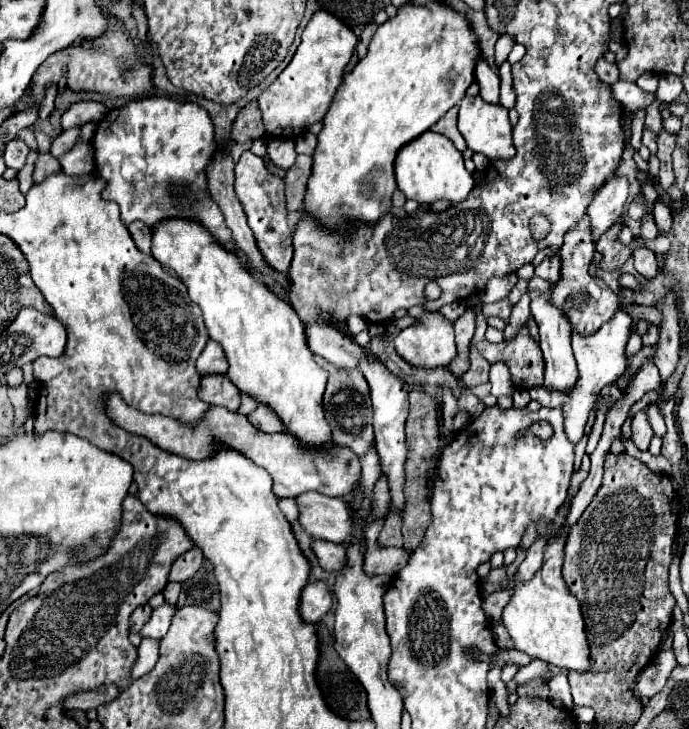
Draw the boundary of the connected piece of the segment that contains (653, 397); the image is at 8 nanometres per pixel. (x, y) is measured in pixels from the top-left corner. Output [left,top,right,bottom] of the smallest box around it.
[629,388,661,418]

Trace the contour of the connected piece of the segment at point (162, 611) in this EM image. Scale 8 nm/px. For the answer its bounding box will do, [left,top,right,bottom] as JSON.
[141,603,177,639]

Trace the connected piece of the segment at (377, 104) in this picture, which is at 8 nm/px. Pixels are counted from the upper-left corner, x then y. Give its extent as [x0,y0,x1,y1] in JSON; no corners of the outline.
[301,1,479,235]

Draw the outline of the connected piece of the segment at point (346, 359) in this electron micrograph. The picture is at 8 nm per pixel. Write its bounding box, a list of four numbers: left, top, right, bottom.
[305,325,373,369]

